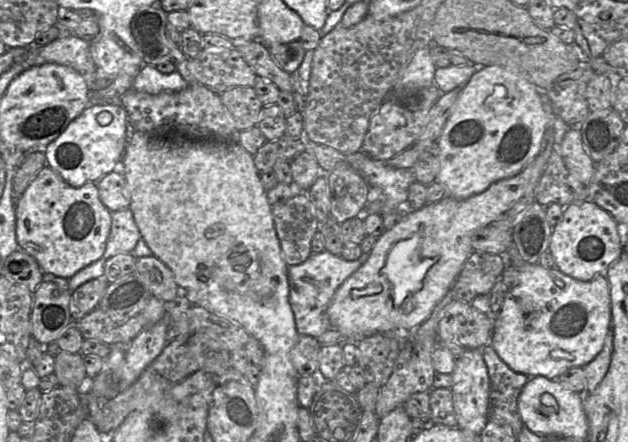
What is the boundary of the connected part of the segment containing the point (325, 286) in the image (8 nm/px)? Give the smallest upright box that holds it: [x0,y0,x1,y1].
[288,250,370,338]

